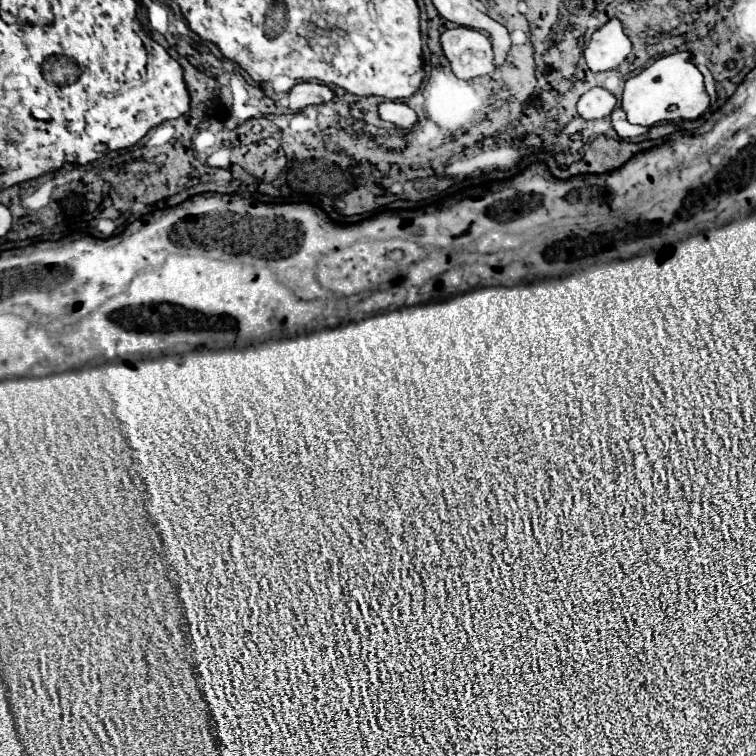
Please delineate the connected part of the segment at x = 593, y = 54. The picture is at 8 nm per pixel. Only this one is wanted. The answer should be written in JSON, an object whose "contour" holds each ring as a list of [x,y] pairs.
{"contour":[[[608,18],[588,40],[584,48],[586,64],[592,72],[602,72],[618,66],[632,50],[630,38],[624,34],[624,26],[618,18]]]}

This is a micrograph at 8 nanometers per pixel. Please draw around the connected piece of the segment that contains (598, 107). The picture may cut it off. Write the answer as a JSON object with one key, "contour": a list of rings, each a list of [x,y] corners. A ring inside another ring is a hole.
{"contour":[[[590,88],[586,94],[580,96],[578,100],[578,114],[586,120],[594,120],[594,118],[604,118],[608,116],[612,110],[616,108],[616,98],[612,92],[608,92],[606,88]]]}

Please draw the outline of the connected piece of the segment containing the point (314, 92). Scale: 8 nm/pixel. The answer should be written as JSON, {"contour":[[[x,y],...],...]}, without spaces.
{"contour":[[[298,82],[290,90],[290,110],[298,112],[310,104],[322,104],[332,98],[332,92],[320,82]]]}

